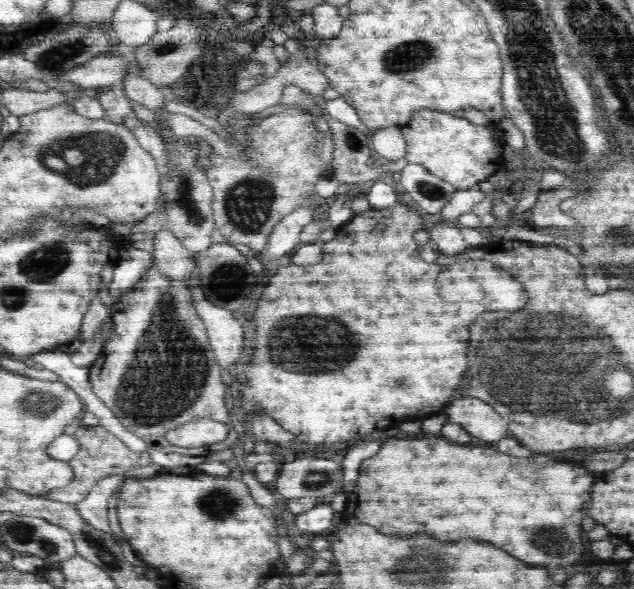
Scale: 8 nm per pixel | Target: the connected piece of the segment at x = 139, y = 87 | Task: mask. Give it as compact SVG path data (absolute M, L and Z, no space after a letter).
M137 65L133 68L133 72L121 82L123 89L129 95L131 100L138 102L141 106L152 110L152 112L159 112L165 109L165 97L159 90L159 86L153 84L145 76L137 76Z

